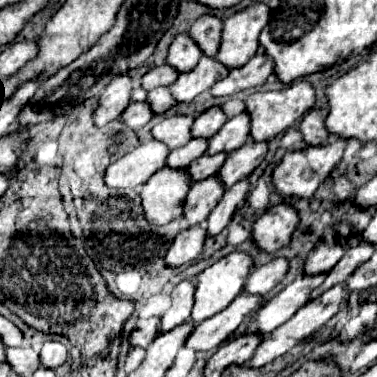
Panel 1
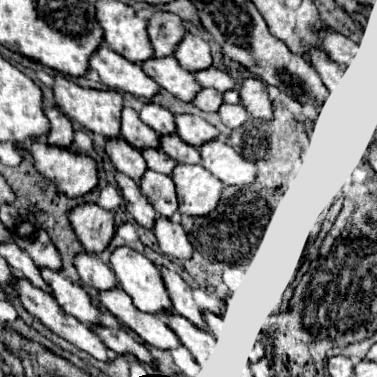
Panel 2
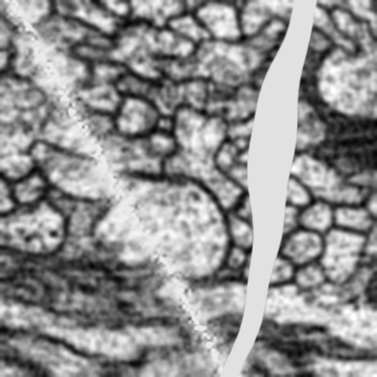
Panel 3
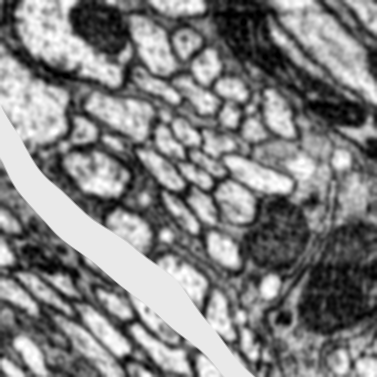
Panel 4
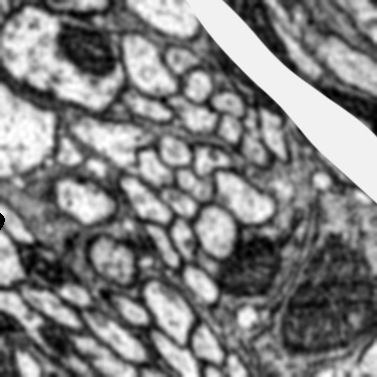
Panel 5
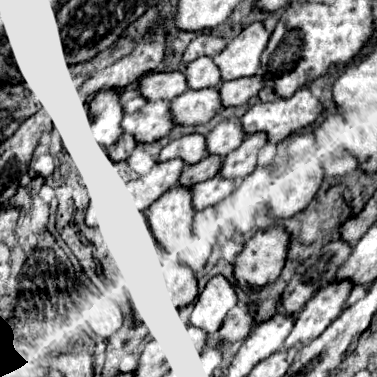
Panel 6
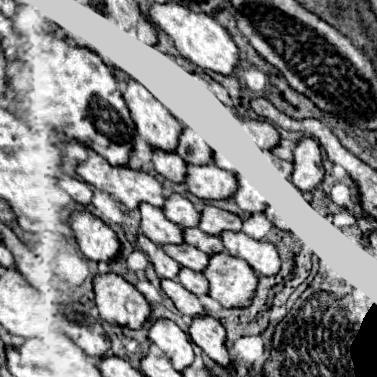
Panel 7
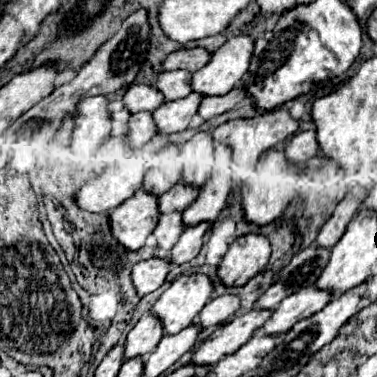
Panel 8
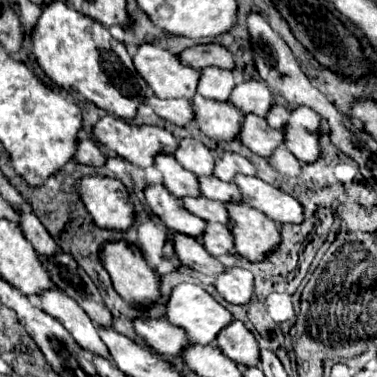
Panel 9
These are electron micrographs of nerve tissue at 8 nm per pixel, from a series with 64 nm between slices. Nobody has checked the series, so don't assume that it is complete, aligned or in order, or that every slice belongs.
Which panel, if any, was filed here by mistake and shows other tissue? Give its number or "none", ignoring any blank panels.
3

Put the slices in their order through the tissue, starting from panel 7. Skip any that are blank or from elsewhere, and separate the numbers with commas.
7, 6, 9, 8, 5, 4, 1, 2

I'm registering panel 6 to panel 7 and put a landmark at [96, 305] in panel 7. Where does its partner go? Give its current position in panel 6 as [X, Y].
[280, 270]

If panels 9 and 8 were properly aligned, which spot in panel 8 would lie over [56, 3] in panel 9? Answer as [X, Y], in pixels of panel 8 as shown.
[328, 2]

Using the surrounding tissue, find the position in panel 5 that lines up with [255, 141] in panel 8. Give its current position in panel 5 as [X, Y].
[117, 151]

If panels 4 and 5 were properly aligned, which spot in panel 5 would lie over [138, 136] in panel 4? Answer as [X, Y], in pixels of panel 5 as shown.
[114, 157]

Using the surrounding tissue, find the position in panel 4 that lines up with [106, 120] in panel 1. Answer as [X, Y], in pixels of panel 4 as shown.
[275, 130]

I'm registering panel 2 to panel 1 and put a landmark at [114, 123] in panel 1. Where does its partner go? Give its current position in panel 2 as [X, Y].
[260, 127]

